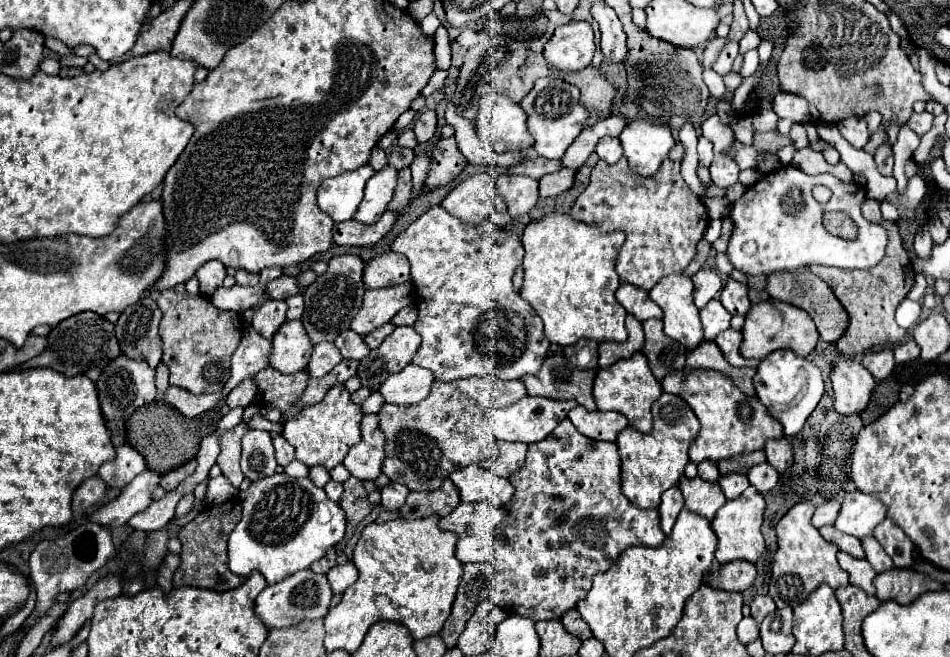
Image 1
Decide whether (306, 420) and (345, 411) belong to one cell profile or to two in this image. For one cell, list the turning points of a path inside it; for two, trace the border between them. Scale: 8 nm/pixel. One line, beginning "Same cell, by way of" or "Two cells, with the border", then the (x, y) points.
Same cell, by way of (306, 422), (320, 428)

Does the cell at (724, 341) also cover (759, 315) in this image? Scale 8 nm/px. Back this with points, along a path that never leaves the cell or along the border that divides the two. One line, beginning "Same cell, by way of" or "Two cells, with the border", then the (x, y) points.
Two cells, with the border (742, 332), (743, 340), (739, 349), (740, 354), (746, 358), (760, 360)

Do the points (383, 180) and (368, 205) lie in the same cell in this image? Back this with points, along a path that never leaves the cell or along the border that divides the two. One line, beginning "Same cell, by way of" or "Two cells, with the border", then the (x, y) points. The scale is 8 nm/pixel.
Same cell, by way of (372, 205)

